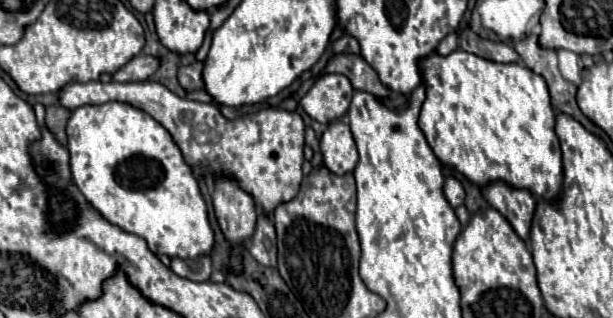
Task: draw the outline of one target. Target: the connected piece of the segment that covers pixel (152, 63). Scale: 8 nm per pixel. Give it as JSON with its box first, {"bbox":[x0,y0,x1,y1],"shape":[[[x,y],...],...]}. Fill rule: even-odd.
{"bbox":[112,54,158,82],"shape":[[[138,54],[126,66],[122,66],[122,70],[118,70],[112,78],[116,82],[142,82],[148,80],[156,72],[156,68],[158,68],[158,60],[154,56]]]}

